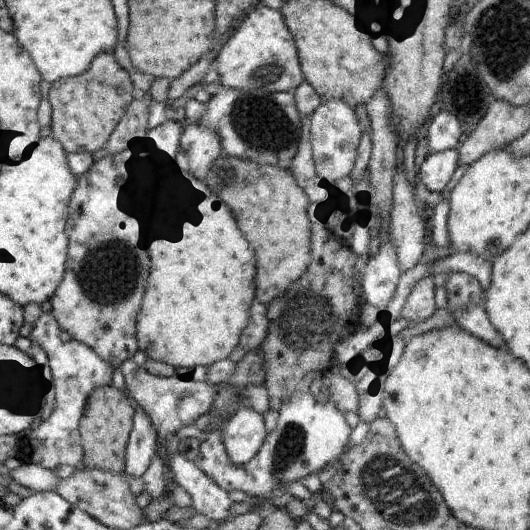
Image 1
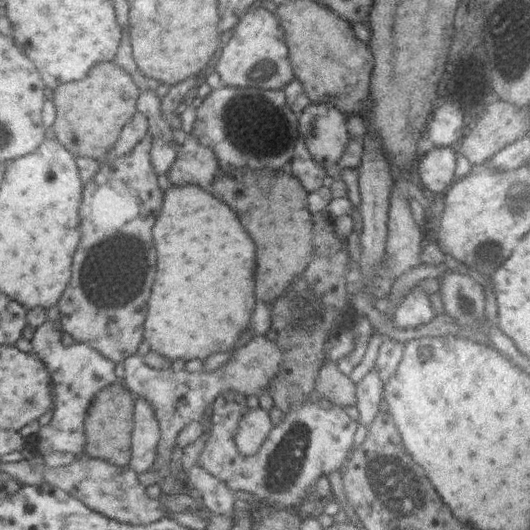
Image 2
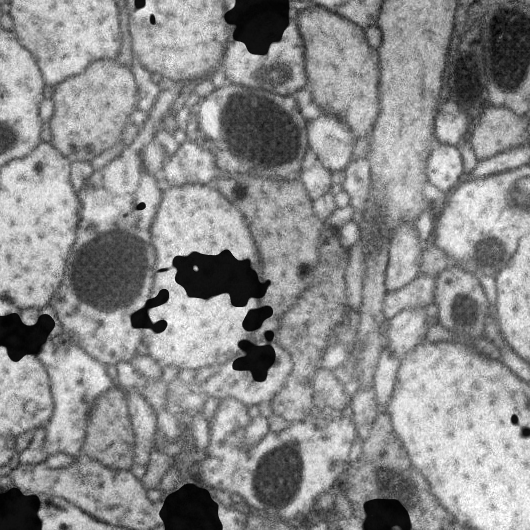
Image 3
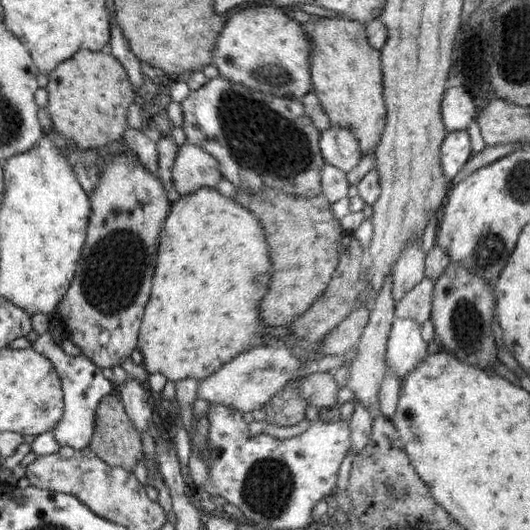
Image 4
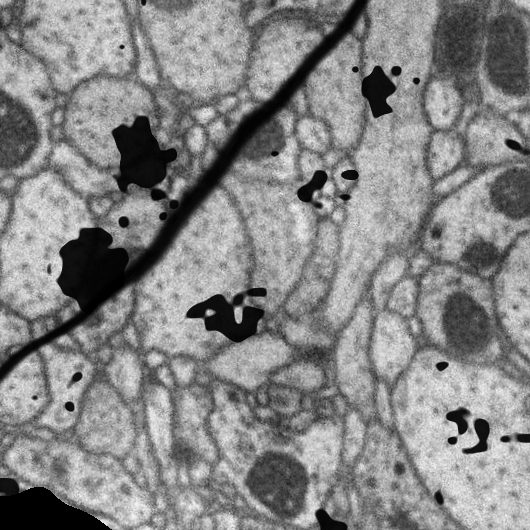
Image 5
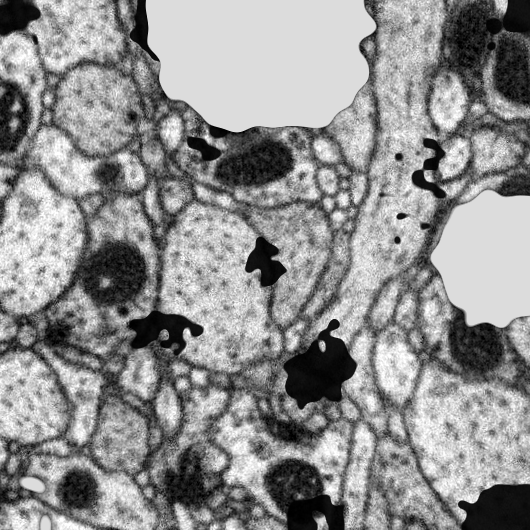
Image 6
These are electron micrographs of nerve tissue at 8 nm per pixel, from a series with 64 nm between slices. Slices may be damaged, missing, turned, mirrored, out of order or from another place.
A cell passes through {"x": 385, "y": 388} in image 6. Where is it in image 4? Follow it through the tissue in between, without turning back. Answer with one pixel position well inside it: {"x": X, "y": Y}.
{"x": 406, "y": 348}

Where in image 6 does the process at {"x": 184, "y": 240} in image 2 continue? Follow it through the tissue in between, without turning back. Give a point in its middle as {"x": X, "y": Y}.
{"x": 217, "y": 314}

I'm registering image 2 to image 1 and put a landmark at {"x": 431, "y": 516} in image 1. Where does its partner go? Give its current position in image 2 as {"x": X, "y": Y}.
{"x": 430, "y": 511}

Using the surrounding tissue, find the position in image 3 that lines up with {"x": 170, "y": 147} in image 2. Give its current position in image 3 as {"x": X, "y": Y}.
{"x": 167, "y": 141}

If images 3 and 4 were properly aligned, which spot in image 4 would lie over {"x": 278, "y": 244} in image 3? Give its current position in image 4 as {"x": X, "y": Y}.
{"x": 290, "y": 250}

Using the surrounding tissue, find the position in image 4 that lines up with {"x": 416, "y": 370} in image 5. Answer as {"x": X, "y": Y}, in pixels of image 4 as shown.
{"x": 425, "y": 383}

